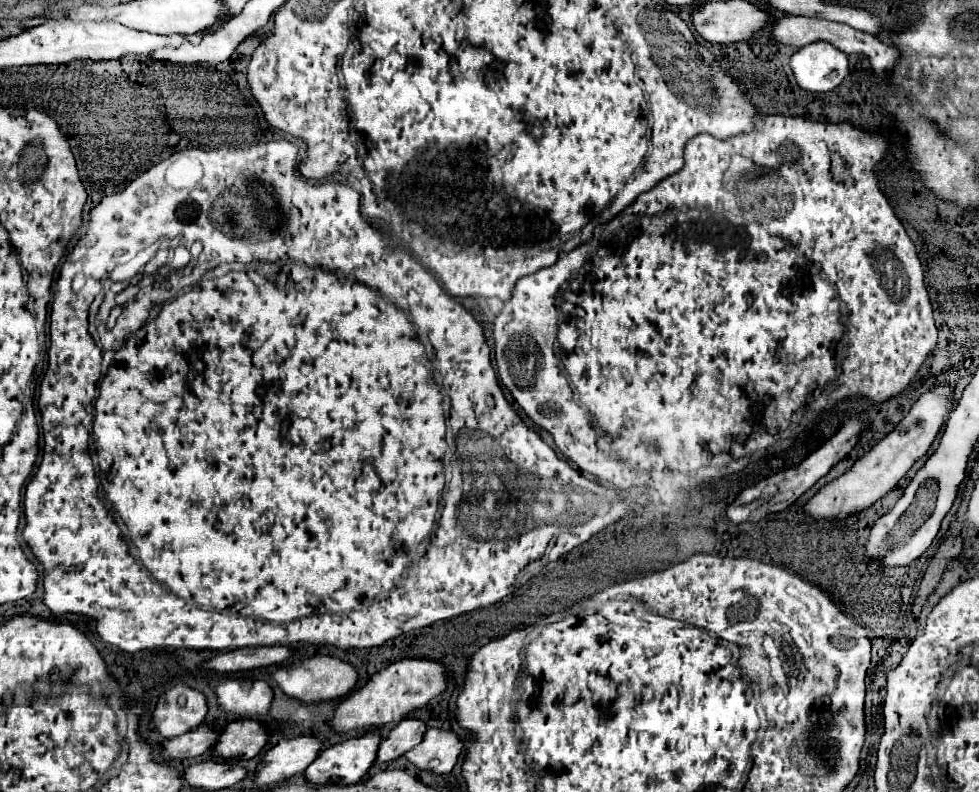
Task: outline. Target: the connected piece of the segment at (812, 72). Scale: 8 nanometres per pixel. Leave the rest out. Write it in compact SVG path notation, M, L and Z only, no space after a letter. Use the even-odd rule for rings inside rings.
M811 43L801 47L791 57L791 69L797 77L797 83L815 93L825 93L835 89L849 75L849 59L831 43ZM831 71L837 71L835 77L829 77Z

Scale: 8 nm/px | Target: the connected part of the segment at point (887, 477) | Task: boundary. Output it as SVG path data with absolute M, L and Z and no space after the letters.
M941 383L941 385L933 387L931 391L923 393L913 403L913 407L905 415L905 419L901 419L899 425L885 439L881 439L867 455L857 459L845 475L833 479L825 487L821 487L805 503L805 507L803 507L805 515L811 519L827 519L827 521L847 519L847 515L859 513L859 511L871 507L877 499L885 497L899 483L899 479L911 469L911 465L929 451L933 439L937 437L937 433L943 425L945 415L951 409L951 403L953 403L953 387L947 383Z

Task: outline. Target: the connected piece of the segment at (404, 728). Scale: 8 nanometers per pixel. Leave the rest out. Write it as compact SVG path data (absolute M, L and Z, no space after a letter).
M403 719L383 739L379 753L377 753L377 763L393 761L393 759L405 755L409 749L413 749L423 739L427 729L429 729L427 723L421 719Z

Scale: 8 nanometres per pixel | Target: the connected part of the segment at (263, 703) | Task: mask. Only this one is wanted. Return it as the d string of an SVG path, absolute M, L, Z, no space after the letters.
M231 679L217 687L217 699L231 717L263 717L271 707L273 689L267 681Z

